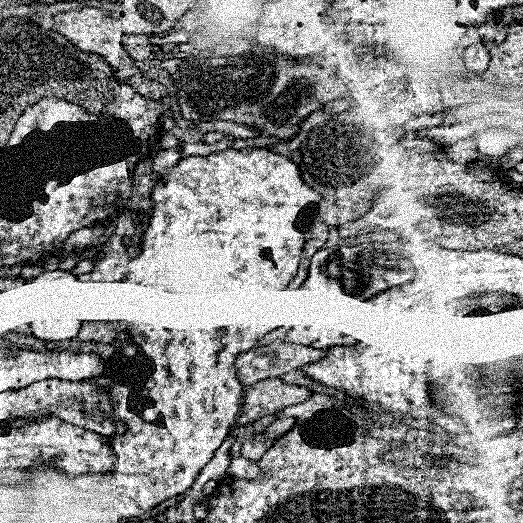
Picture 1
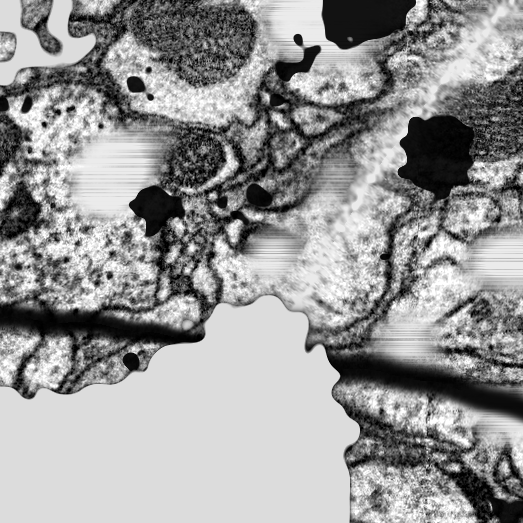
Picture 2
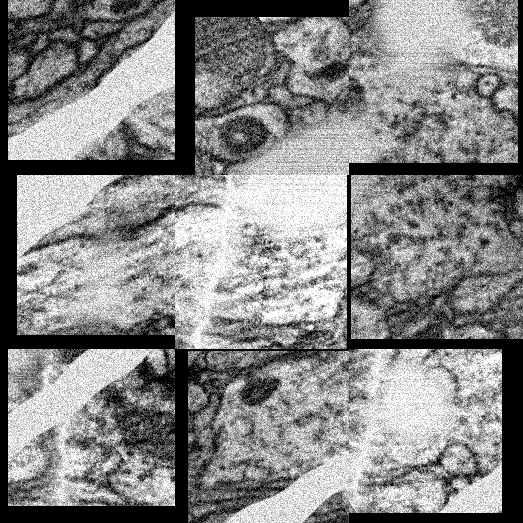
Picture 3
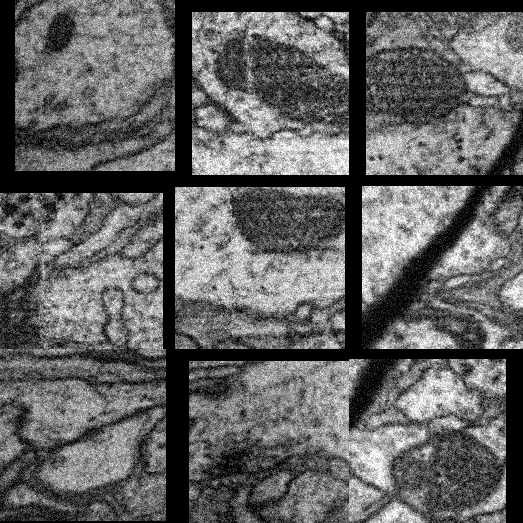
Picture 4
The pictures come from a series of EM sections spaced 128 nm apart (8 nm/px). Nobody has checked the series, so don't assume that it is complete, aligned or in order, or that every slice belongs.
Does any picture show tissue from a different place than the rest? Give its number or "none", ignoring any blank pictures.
none

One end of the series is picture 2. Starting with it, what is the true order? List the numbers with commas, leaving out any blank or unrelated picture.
2, 3, 4, 1

